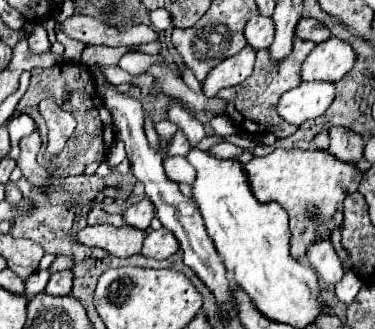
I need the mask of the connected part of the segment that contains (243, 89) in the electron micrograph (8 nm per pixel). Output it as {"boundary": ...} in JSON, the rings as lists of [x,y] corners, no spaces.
{"boundary":[[[297,37],[293,41],[293,53],[287,59],[283,59],[283,63],[279,63],[279,67],[271,67],[267,49],[260,50],[257,53],[253,73],[241,85],[235,85],[235,87],[229,87],[229,89],[223,89],[217,93],[217,97],[227,99],[227,115],[233,119],[233,123],[239,125],[241,131],[247,131],[251,135],[275,133],[277,137],[287,137],[297,131],[297,127],[293,123],[287,123],[285,119],[279,117],[277,101],[281,99],[281,95],[285,91],[289,91],[301,83],[301,63],[313,51],[313,47],[315,47],[313,41],[303,41]]]}

